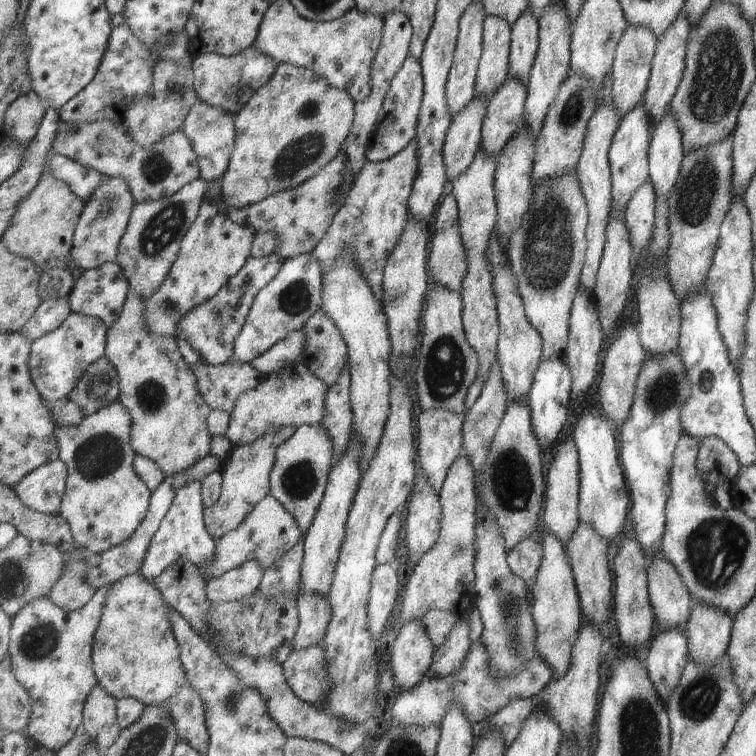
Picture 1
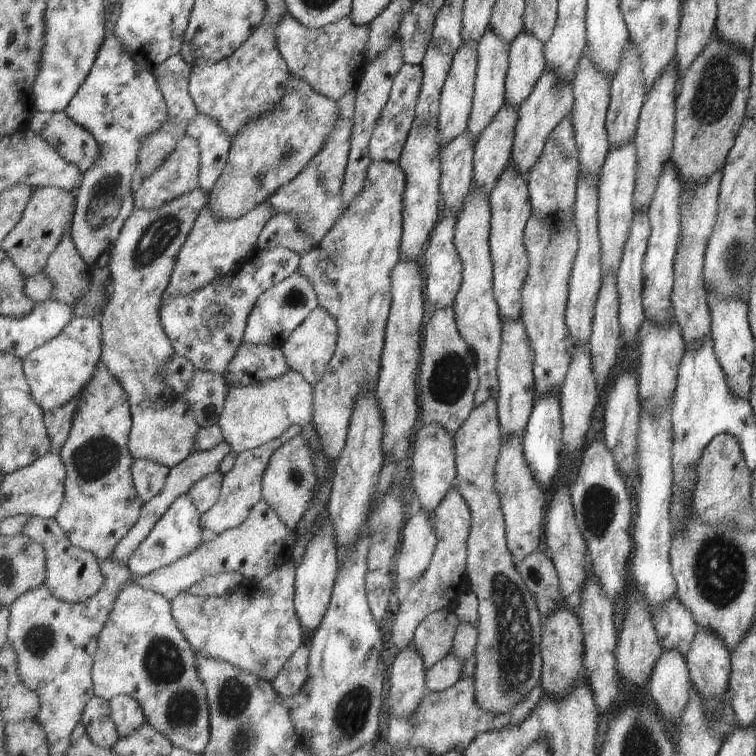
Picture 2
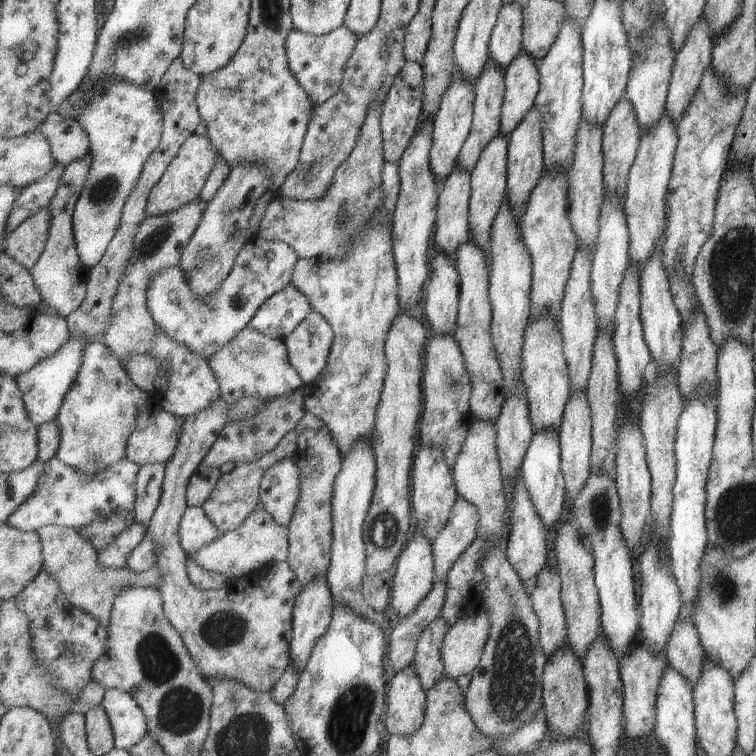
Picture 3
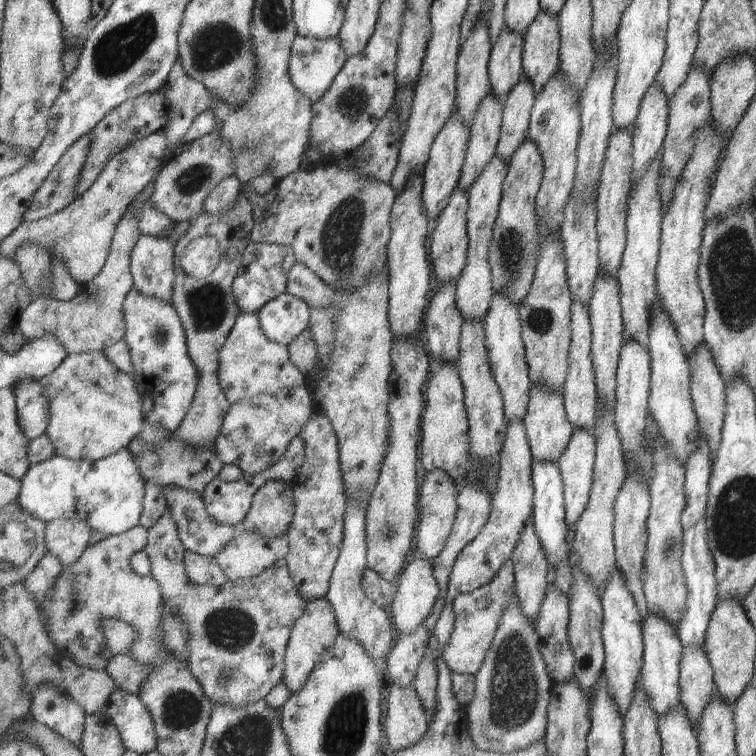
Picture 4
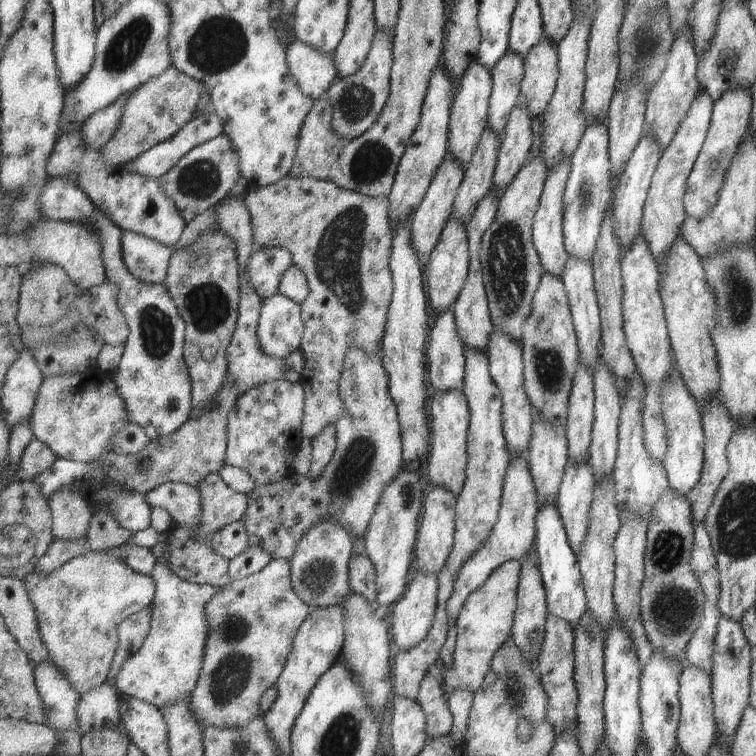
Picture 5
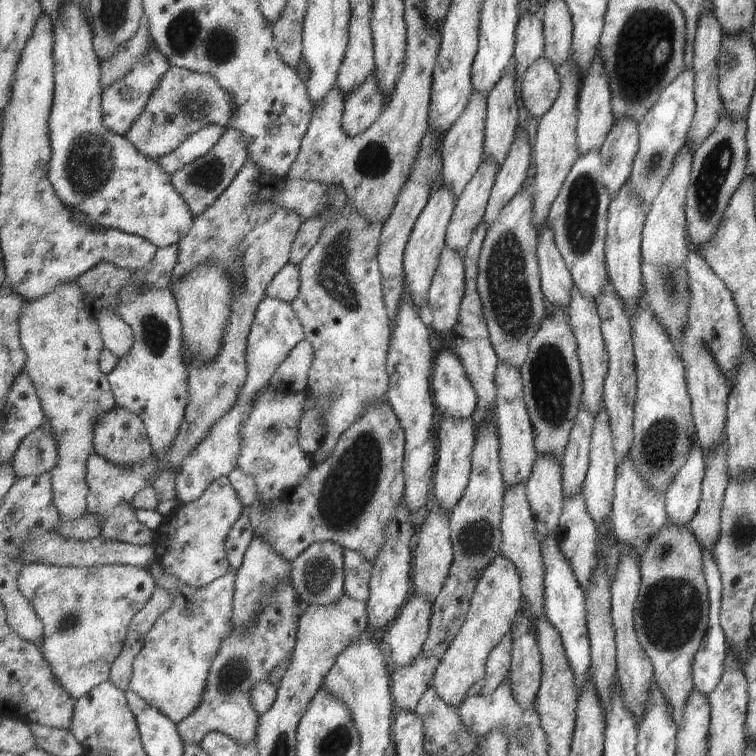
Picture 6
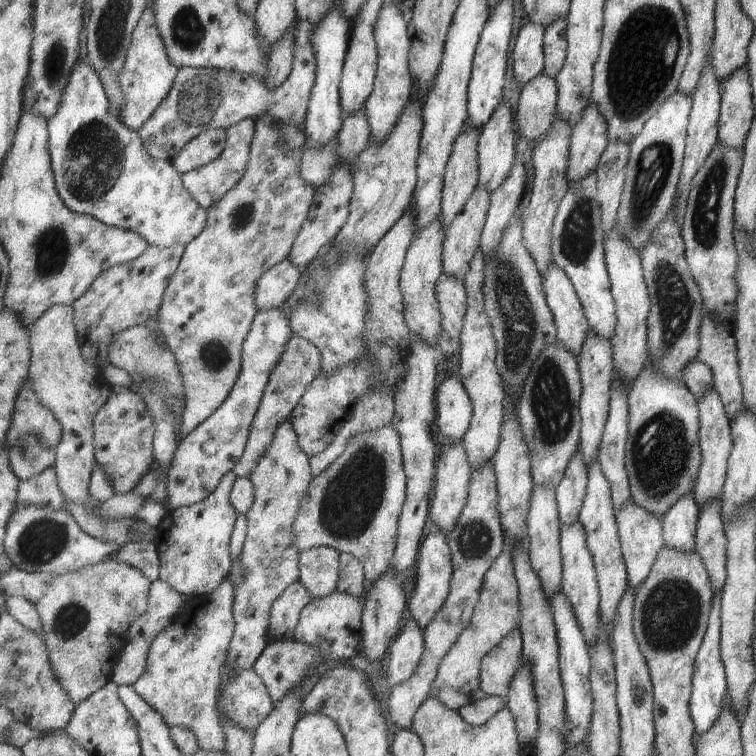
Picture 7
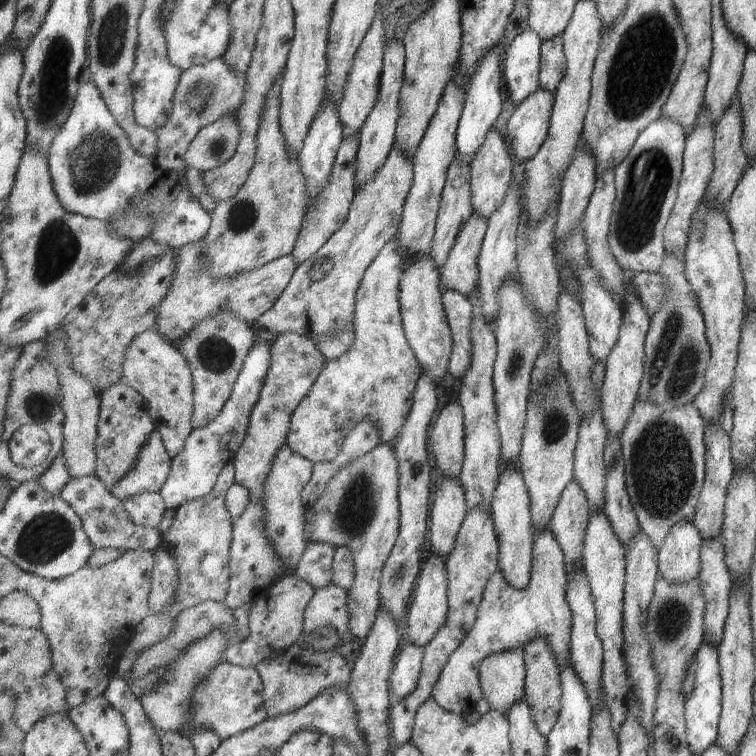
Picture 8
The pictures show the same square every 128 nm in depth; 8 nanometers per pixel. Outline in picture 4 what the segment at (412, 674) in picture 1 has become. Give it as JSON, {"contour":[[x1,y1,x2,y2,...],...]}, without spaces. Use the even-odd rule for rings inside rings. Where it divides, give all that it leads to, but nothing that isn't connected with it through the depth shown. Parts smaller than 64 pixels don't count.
{"contour":[[390,686,387,707,388,742,400,751,419,744,430,728,422,699,415,687]]}

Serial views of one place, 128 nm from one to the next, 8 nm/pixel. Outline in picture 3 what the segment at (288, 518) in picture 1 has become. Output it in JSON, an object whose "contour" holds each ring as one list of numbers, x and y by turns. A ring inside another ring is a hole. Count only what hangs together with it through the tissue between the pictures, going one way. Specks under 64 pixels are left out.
{"contour":[[259,507,238,529,226,531,221,538,203,547,194,555,188,555,201,568,224,574,229,580,238,582,245,574,253,574,269,564,288,560,290,540,288,528,279,524,265,508],[47,525,39,530,43,543,43,556,46,562,44,568,49,571,66,592,74,607,91,615,107,630,112,626,112,610,116,596,123,587,157,587,162,583,162,575,155,566,151,570,138,573,127,567,120,570,104,568,97,562,97,549,82,532,75,527]]}

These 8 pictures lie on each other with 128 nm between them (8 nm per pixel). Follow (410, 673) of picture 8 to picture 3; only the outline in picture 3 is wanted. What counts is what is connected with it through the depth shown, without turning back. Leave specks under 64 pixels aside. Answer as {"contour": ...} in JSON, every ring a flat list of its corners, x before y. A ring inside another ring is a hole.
{"contour":[[417,529,415,538,412,539,409,546,403,549,399,557,399,564,396,566,394,576,395,586,392,590,391,604,401,620,416,612,419,605,422,604,423,600,434,589,435,577,435,560,432,542]]}

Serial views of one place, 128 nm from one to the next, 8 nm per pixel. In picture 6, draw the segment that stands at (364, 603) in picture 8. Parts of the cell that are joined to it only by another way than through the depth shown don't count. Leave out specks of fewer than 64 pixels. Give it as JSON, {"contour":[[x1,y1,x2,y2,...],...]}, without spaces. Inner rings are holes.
{"contour":[[389,402,375,403,338,440,335,452,322,463,315,465,308,477,290,491,287,503,262,508,260,501,245,509,256,532,261,535,280,555,289,562,310,548,313,543,327,542,340,544,344,549,360,552,373,566,379,553,386,546,386,531,394,520,403,495,406,493,406,434,398,415]]}

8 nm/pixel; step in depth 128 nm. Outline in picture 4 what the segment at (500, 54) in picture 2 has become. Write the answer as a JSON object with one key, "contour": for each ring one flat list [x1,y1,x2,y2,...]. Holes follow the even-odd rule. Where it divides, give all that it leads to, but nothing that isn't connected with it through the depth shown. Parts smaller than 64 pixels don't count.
{"contour":[[490,93,482,101,473,127,470,129,470,146,462,171,460,188,469,193,490,166,498,152,504,122,504,106]]}

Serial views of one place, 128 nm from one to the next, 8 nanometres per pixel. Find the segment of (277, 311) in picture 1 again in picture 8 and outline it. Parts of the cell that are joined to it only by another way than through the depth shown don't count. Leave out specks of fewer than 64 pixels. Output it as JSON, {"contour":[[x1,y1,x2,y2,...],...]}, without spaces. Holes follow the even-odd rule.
{"contour":[[255,343,254,348,251,349,249,356,246,358,242,373,235,383,230,401,227,402,226,408,222,410,219,418,216,418,206,427,194,429,194,432,187,439,184,451,172,459,170,477,160,492,168,510,177,510,188,500,203,498,211,494,223,467,227,463,234,462,236,454,245,440,253,409,259,400,261,389,271,366,272,344]]}

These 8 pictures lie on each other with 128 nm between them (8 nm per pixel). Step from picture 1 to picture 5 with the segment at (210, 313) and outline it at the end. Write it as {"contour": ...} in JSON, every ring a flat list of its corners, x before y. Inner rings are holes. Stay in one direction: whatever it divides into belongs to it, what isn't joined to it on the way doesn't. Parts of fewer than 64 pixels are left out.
{"contour":[[122,232,122,258,129,273,147,284,166,284,177,246,166,246,135,232],[282,247,257,248,247,262,247,280,264,301,279,295,285,272,294,265,294,255]]}

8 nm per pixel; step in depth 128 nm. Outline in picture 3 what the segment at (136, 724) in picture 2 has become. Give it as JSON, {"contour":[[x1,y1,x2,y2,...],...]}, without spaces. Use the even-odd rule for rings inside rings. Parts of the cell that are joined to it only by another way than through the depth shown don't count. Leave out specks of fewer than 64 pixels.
{"contour":[[107,690,102,707,107,711,114,727,117,749,129,751,149,736,146,714,128,691]]}

